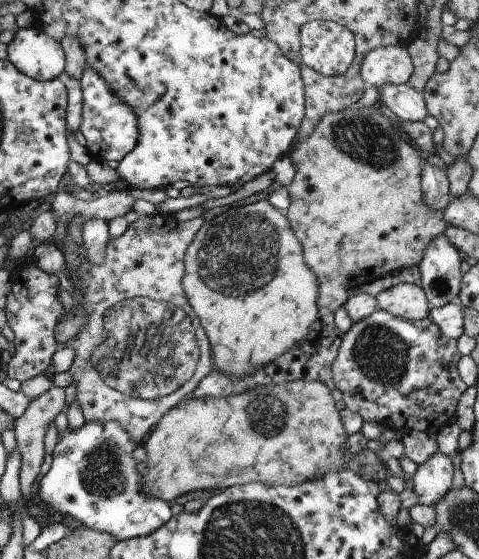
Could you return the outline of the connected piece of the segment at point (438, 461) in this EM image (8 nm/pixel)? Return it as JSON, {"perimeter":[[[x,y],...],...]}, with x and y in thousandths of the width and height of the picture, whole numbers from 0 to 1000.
{"perimeter":[[[921,809],[902,814],[887,828],[873,832],[862,855],[858,884],[871,886],[871,902],[908,905],[942,877],[946,826]]]}

